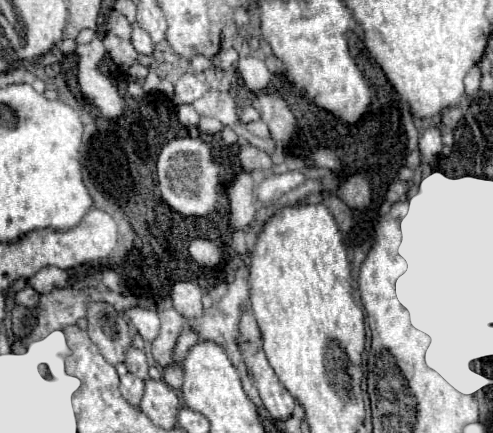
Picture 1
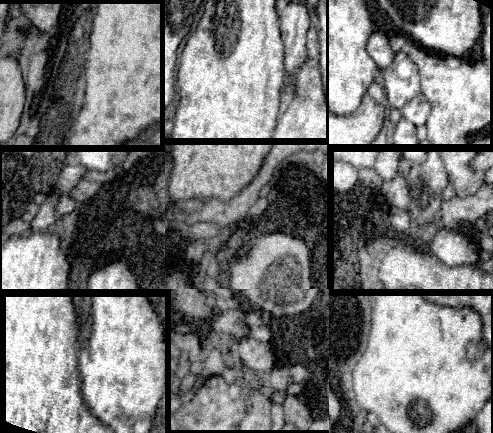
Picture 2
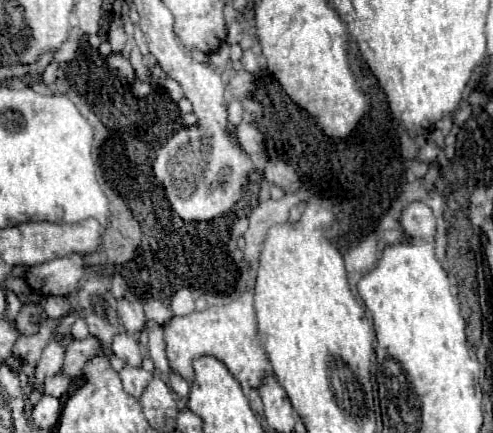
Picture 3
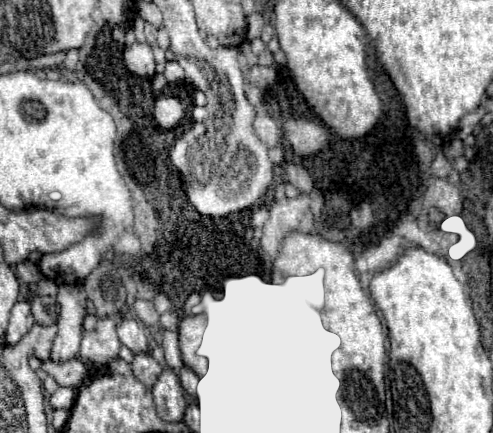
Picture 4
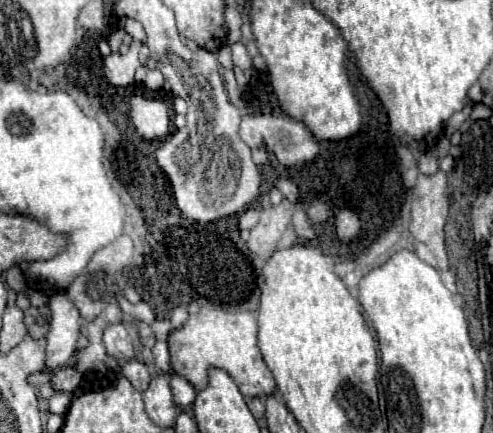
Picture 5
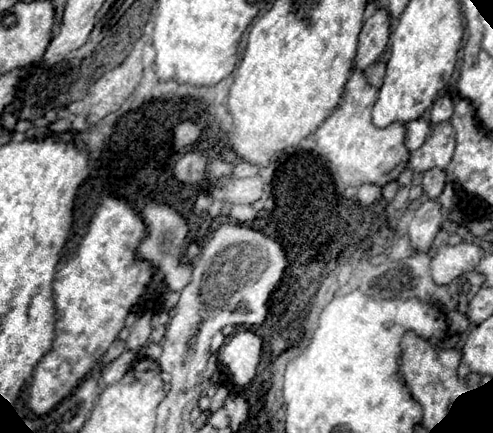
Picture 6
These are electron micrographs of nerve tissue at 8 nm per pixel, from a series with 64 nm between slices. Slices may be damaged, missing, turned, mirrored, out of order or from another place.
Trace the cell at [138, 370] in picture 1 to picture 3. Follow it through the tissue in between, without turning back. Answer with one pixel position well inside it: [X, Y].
[126, 348]

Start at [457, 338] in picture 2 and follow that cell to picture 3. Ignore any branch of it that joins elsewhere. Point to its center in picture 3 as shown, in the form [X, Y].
[21, 154]

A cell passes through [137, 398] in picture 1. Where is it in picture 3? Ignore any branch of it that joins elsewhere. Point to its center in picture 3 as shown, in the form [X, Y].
[135, 380]

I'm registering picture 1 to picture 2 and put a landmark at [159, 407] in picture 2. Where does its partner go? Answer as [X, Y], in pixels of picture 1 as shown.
[255, 12]

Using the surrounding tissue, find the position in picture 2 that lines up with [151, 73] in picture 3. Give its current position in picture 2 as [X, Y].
[280, 383]

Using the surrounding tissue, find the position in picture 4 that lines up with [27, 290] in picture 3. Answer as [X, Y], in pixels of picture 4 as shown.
[40, 279]

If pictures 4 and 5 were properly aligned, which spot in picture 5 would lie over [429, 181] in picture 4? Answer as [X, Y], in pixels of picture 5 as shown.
[413, 181]

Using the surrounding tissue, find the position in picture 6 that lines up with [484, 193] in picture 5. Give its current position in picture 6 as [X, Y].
[62, 65]

